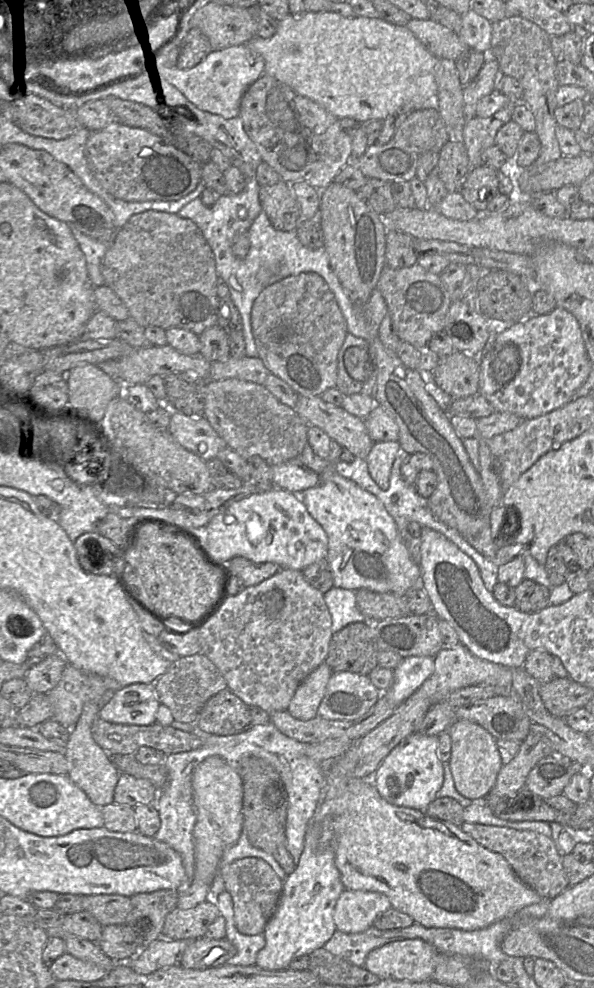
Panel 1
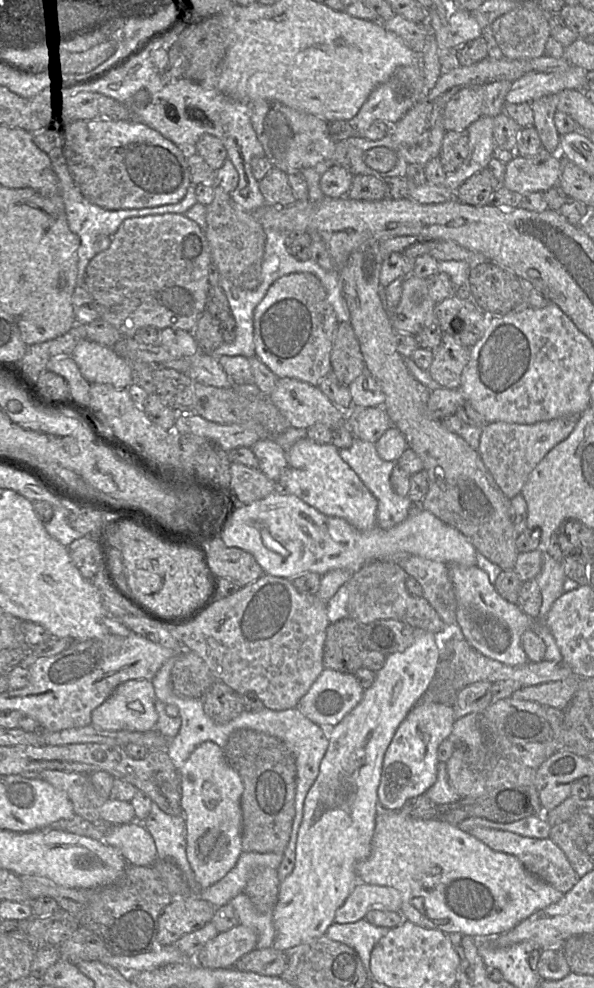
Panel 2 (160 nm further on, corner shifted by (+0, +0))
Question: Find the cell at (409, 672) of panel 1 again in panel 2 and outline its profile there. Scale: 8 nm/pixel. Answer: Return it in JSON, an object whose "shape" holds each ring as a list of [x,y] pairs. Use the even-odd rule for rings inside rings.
{"shape":[[[416,629],[414,641],[409,647],[386,656],[384,666],[376,672],[373,685],[364,689],[357,706],[337,725],[326,729],[329,746],[321,761],[318,777],[304,801],[295,866],[291,874],[280,883],[278,900],[273,910],[274,949],[285,952],[326,935],[329,926],[335,922],[337,909],[358,884],[355,866],[371,854],[376,816],[380,808],[377,791],[385,752],[401,722],[427,691],[436,674],[439,659],[440,638],[431,632]]]}

